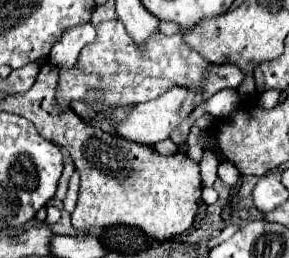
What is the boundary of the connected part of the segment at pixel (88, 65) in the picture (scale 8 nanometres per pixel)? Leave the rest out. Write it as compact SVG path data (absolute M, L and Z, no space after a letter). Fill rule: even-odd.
M119 19L101 21L95 27L97 37L93 43L85 45L77 57L75 67L59 67L59 85L57 85L57 105L61 109L73 109L75 101L87 103L95 113L103 113L103 105L107 109L115 107L131 107L137 103L145 103L157 99L171 87L189 87L195 89L195 107L203 101L203 81L211 67L197 51L185 45L183 33L175 33L171 37L155 31L145 43L143 49L135 47L133 39L125 31ZM91 93L101 93L101 99L93 99Z

